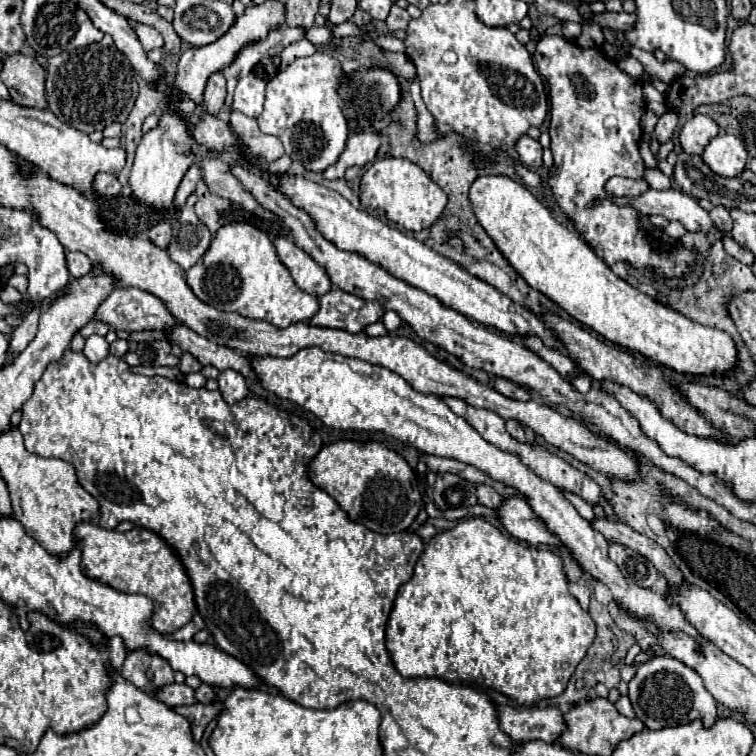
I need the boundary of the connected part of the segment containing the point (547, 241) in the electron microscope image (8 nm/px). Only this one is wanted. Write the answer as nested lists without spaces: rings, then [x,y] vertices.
[[[485,175],[485,177],[475,179],[475,183],[471,185],[469,199],[471,199],[473,211],[479,219],[479,223],[489,233],[489,237],[495,241],[495,245],[499,247],[503,257],[517,269],[517,273],[533,289],[545,293],[551,301],[555,301],[559,307],[563,307],[571,317],[575,317],[583,325],[595,329],[605,339],[609,339],[621,347],[627,347],[631,351],[639,351],[645,357],[649,357],[661,365],[667,365],[679,373],[693,373],[693,375],[719,373],[721,375],[735,367],[737,351],[735,351],[735,343],[731,341],[731,337],[727,333],[687,319],[685,315],[653,301],[649,295],[641,293],[639,289],[635,289],[633,285],[629,285],[627,281],[617,277],[609,269],[609,265],[605,265],[605,261],[599,259],[595,255],[595,251],[585,241],[581,241],[565,225],[555,221],[551,211],[543,203],[539,203],[537,197],[531,195],[531,191],[525,185],[521,185],[509,177]]]

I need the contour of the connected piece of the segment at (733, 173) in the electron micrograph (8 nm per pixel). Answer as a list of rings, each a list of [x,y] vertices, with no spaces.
[[[717,135],[703,153],[707,167],[721,177],[737,177],[743,173],[747,163],[747,149],[735,135]]]

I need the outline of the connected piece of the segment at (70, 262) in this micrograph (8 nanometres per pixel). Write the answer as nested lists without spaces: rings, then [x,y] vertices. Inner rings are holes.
[[[69,251],[67,253],[67,267],[69,267],[73,277],[81,277],[81,275],[87,275],[91,271],[93,263],[91,263],[91,259],[85,253]]]

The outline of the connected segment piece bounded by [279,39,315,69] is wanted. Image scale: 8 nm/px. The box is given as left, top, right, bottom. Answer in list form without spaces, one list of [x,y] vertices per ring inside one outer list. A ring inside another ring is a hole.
[[[301,39],[301,41],[297,41],[297,43],[293,43],[293,45],[289,45],[289,47],[283,49],[279,69],[285,69],[285,67],[287,67],[293,59],[297,59],[297,57],[307,57],[307,55],[313,55],[313,53],[315,53],[313,43],[307,41],[307,39]]]

